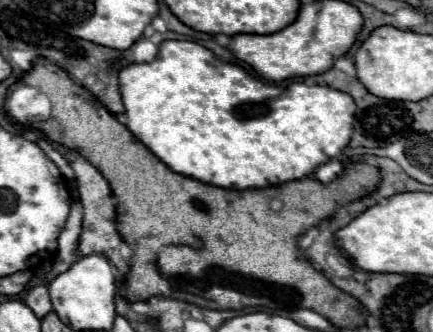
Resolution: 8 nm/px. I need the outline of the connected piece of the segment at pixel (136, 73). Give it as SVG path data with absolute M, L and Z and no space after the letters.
M165 40L159 46L159 54L153 62L145 64L129 64L119 72L119 90L123 96L125 104L125 114L127 114L127 128L161 160L165 162L173 172L195 178L205 184L213 184L219 188L235 188L235 190L245 190L245 188L265 188L265 186L275 186L291 180L299 180L303 176L309 176L317 170L317 166L325 164L333 156L337 156L351 138L353 132L353 118L355 118L355 102L349 94L329 88L329 86L307 86L303 82L289 82L285 86L277 84L265 84L263 80L251 76L245 68L237 64L227 64L219 62L215 54L207 48L203 48L197 42L191 40Z

